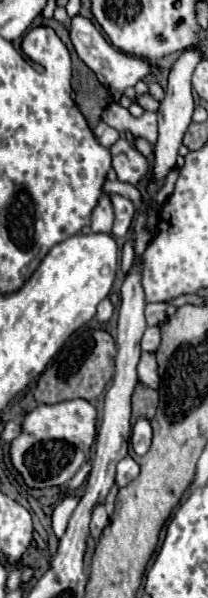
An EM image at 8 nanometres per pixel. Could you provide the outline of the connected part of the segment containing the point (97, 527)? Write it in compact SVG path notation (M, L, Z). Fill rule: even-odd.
M101 503L101 505L99 505L99 507L95 507L95 511L93 511L89 535L97 541L97 539L99 539L99 535L103 533L103 529L105 529L105 525L107 525L107 523L109 523L109 515L107 515L107 511L105 511L105 505Z

